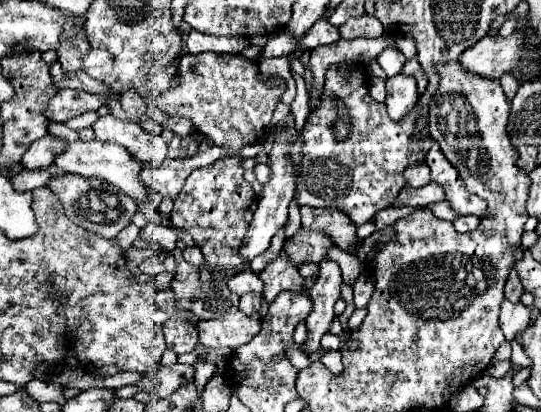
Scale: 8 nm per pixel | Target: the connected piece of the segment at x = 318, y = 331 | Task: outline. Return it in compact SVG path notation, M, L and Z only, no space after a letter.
M324 258L320 264L320 278L312 288L306 288L310 300L312 300L312 312L306 318L308 324L308 340L306 340L306 350L308 354L316 352L320 348L320 338L328 332L332 320L334 320L334 302L340 298L340 286L342 286L342 276L340 276L340 266Z

